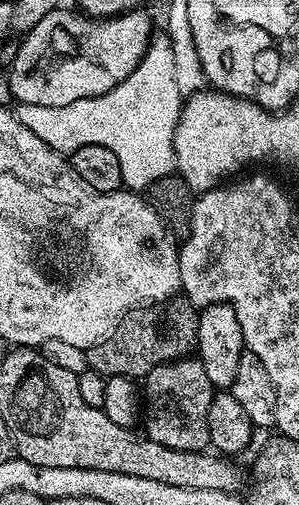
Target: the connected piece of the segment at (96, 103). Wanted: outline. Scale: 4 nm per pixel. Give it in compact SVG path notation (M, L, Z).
M153 34L148 51L134 73L126 77L110 93L79 99L61 107L37 107L16 103L18 121L50 145L52 151L71 153L86 145L100 145L118 157L123 186L129 191L143 192L152 183L176 171L174 129L182 106L180 75L176 72L178 57L167 34Z

